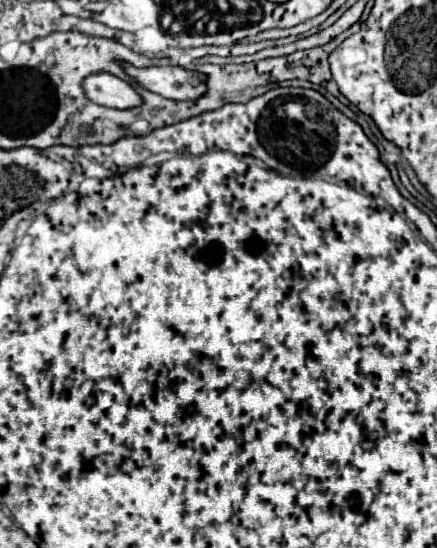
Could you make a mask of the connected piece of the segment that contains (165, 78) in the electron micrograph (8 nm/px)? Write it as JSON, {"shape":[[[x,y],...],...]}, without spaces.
{"shape":[[[118,62],[122,70],[142,88],[170,100],[196,100],[204,94],[204,74],[190,72],[178,66],[166,68],[136,68],[128,62]]]}

